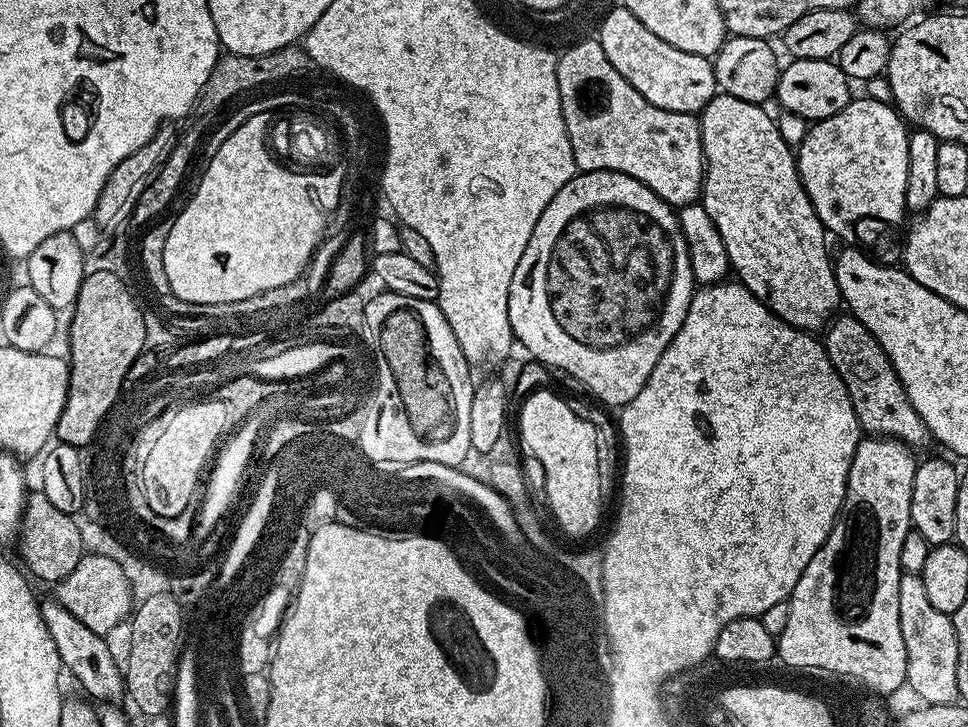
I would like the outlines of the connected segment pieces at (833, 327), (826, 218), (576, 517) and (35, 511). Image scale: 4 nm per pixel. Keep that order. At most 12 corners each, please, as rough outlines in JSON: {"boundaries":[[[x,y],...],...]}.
{"boundaries":[[[851,314],[822,343],[861,429],[929,443],[890,358]],[[853,98],[795,149],[840,242],[885,264],[906,217],[909,129]],[[551,390],[520,408],[564,532],[600,520],[596,426]],[[27,493],[23,567],[55,586],[86,555],[73,517]]]}

